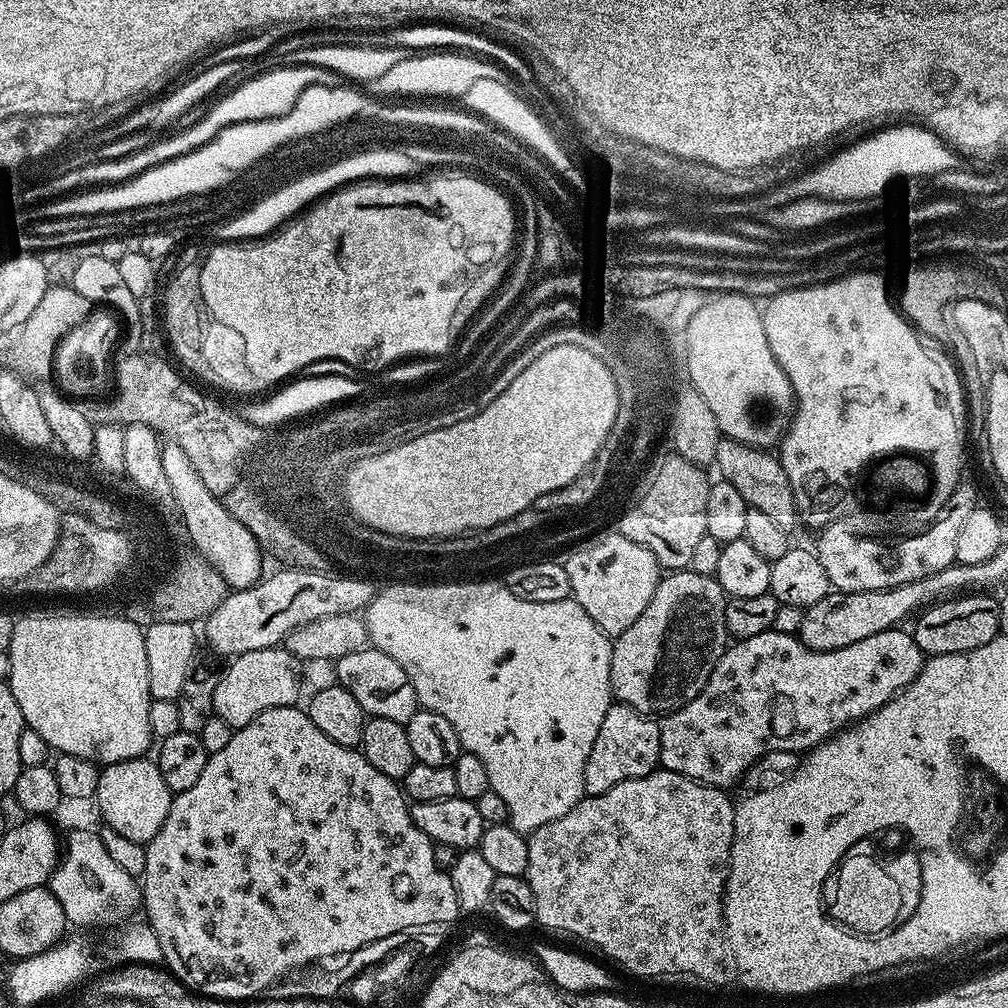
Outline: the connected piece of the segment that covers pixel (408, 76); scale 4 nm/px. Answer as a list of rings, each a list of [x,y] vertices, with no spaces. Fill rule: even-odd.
[[[436,50],[424,52],[398,62],[393,68],[386,70],[379,78],[367,81],[367,93],[379,98],[410,98],[406,96],[456,96],[462,98],[480,78],[491,78],[494,81],[509,83],[510,74],[493,61],[455,52],[452,50]],[[398,95],[398,96],[394,96]]]

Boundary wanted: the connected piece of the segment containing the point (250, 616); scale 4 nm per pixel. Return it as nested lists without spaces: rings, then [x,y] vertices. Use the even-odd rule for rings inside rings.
[[[281,567],[280,572],[276,572],[272,575],[270,575],[268,578],[263,577],[260,581],[257,581],[256,584],[248,587],[248,588],[241,588],[241,589],[235,589],[234,591],[231,591],[228,595],[226,595],[217,605],[217,607],[210,613],[207,618],[205,619],[205,622],[203,623],[204,626],[204,632],[202,628],[202,634],[204,637],[204,634],[211,646],[209,648],[215,655],[218,655],[222,658],[235,658],[238,656],[241,656],[243,653],[249,653],[252,650],[260,650],[260,649],[268,649],[272,647],[277,647],[278,645],[281,645],[289,636],[289,634],[292,633],[295,628],[301,628],[302,626],[306,626],[310,622],[314,622],[318,618],[326,618],[330,614],[346,614],[347,612],[351,612],[353,614],[359,613],[361,610],[368,607],[368,603],[372,601],[372,597],[374,595],[374,587],[372,588],[373,581],[368,578],[357,578],[355,575],[352,574],[342,574],[344,576],[327,576],[327,571],[324,570],[317,570],[312,571],[310,569],[300,569],[300,568],[290,568],[290,567]]]

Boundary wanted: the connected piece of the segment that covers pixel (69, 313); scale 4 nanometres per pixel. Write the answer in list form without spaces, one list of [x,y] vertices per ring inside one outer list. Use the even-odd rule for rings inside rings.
[[[50,286],[46,294],[42,294],[42,302],[38,302],[38,310],[34,310],[34,314],[30,314],[30,318],[26,318],[26,322],[18,329],[18,335],[15,337],[16,345],[12,348],[11,371],[23,376],[29,382],[47,381],[44,379],[47,376],[51,377],[54,372],[56,349],[60,340],[87,319],[93,309],[92,301],[82,298],[78,290],[70,286],[64,288]]]

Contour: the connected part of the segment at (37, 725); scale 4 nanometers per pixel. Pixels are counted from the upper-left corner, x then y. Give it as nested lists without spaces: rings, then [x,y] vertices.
[[[53,614],[50,618],[20,616],[14,626],[14,638],[10,638],[8,653],[10,654],[10,674],[7,678],[8,689],[14,694],[18,706],[24,715],[24,723],[27,727],[38,730],[42,738],[46,738],[49,749],[65,756],[77,756],[93,760],[98,766],[113,764],[114,762],[126,762],[147,753],[147,748],[154,744],[154,737],[150,730],[150,706],[152,695],[150,694],[150,682],[146,670],[146,646],[144,645],[144,628],[134,622],[123,621],[122,618],[100,617],[91,614],[74,616],[75,614]]]

